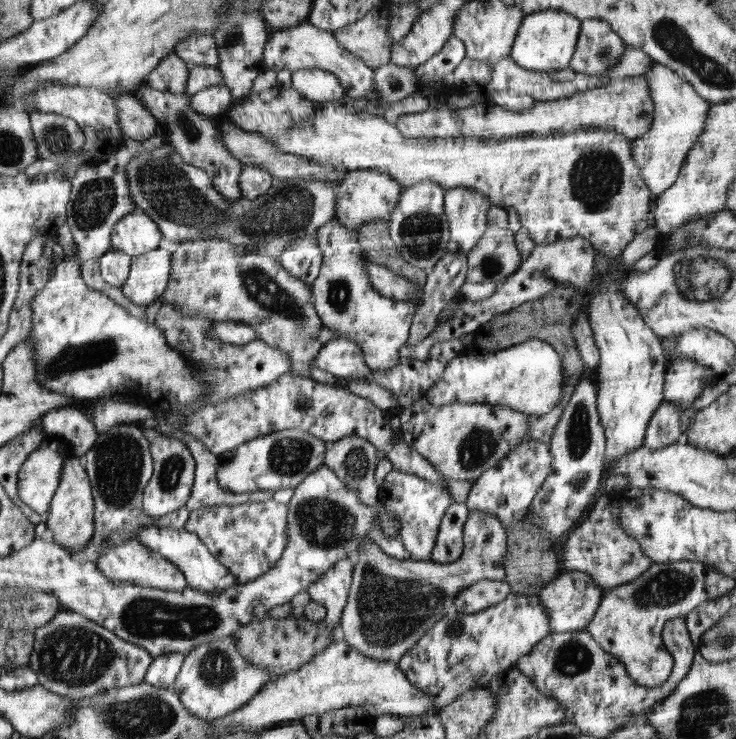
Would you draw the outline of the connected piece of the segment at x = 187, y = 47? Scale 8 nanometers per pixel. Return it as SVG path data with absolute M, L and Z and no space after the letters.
M208 33L186 38L176 46L175 53L187 64L217 67L219 63L218 47L213 36Z

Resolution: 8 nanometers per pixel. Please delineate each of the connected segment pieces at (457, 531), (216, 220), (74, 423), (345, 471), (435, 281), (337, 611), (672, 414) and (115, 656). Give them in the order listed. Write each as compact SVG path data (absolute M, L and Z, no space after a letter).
M451 503L439 528L438 541L431 560L435 563L451 563L458 560L463 551L463 530L469 508L464 503Z
M164 142L158 148L139 152L126 167L126 176L134 202L151 219L155 219L165 238L181 244L218 239L232 245L244 245L248 251L257 255L275 258L284 253L286 245L291 241L316 233L321 226L334 218L338 198L337 186L340 185L340 182L304 180L290 174L283 182L274 176L272 186L262 197L247 199L242 196L239 200L229 203L225 196L215 189L207 171L184 162L182 156L168 142Z
M81 403L51 410L33 428L38 426L43 428L47 440L66 439L74 450L73 454L81 459L95 445L100 433Z
M345 436L336 442L328 444L323 464L330 470L335 471L348 487L352 490L359 490L361 501L367 505L374 505L380 501L380 487L374 479L374 472L378 461L376 447L368 442L366 438L359 436Z
M447 252L436 264L434 272L427 278L422 303L418 305L410 327L408 344L422 342L437 326L439 314L454 298L467 279L466 255Z
M353 560L339 561L307 589L311 599L326 608L323 622L327 626L333 626L337 632L341 626L342 611L351 589L353 567Z
M665 400L663 406L660 406L660 409L657 410L655 416L653 416L651 422L649 422L643 445L650 450L658 450L664 446L676 443L678 437L682 434L680 424L682 409L687 408L681 408L681 406L677 406L677 404Z
M63 608L50 622L36 629L34 635L35 646L28 666L38 675L39 684L46 690L71 699L144 683L154 659L144 647L126 642L107 627Z

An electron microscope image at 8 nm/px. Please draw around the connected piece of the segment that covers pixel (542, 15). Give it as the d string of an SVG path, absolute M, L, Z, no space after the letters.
M546 10L529 14L523 18L515 45L511 48L511 59L526 70L548 72L570 70L571 58L579 44L582 20L560 10Z

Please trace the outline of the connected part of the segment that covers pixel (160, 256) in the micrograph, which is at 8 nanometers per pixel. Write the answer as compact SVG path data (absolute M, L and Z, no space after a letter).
M156 248L151 253L131 258L131 270L121 287L124 296L140 307L150 306L166 291L170 277L168 250Z

